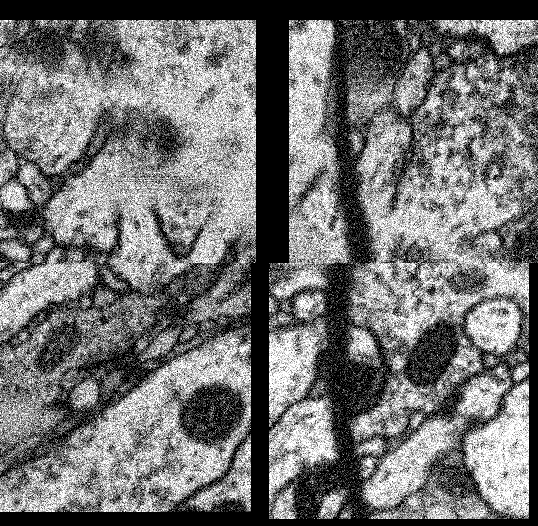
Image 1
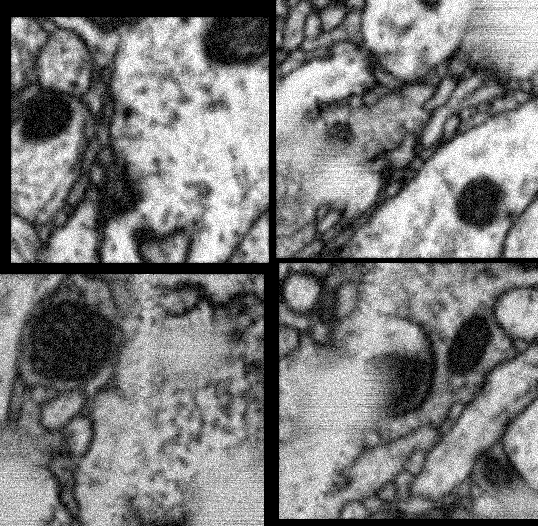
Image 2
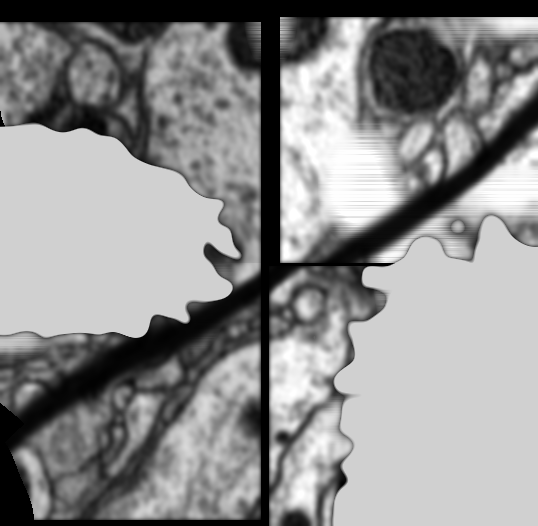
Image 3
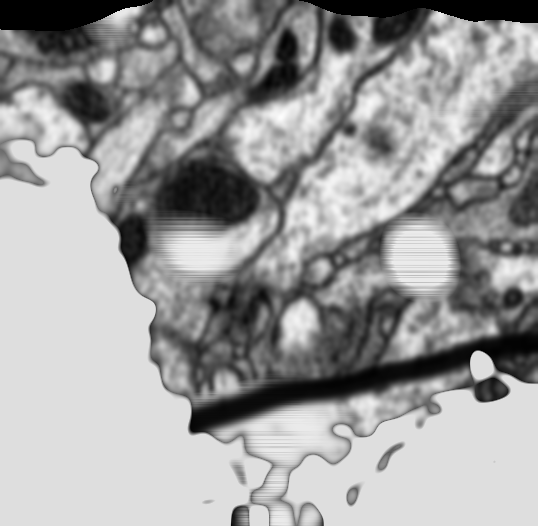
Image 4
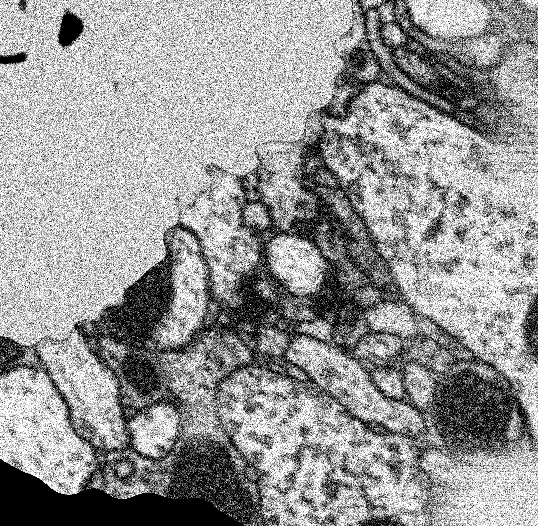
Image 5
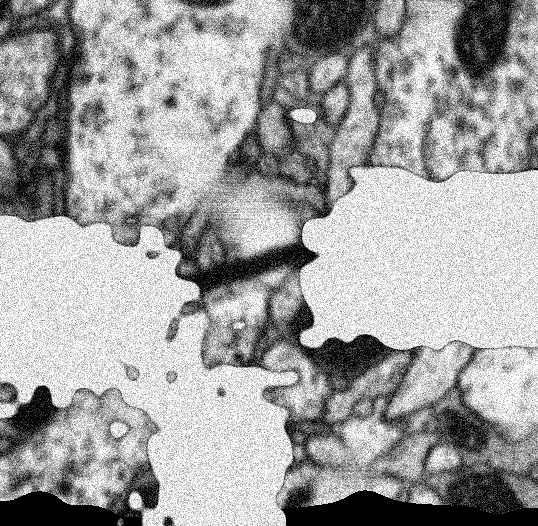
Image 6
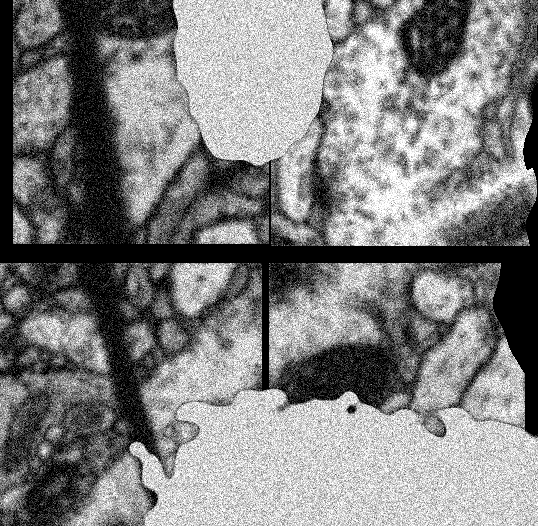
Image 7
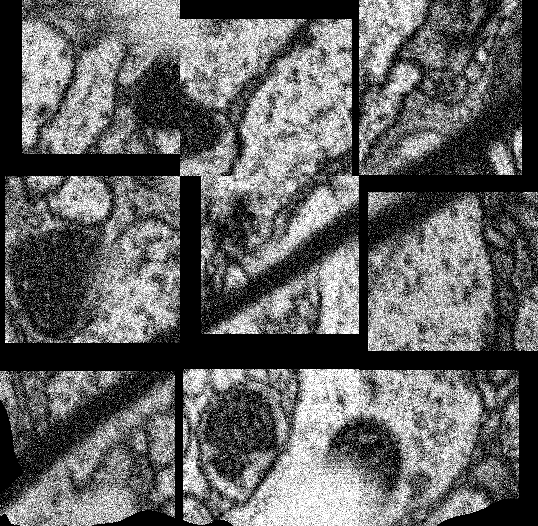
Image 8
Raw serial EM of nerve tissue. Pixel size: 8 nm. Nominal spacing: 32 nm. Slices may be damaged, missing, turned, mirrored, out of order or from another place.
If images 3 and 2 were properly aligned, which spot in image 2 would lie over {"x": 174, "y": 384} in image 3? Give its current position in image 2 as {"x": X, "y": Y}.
{"x": 402, "y": 167}

